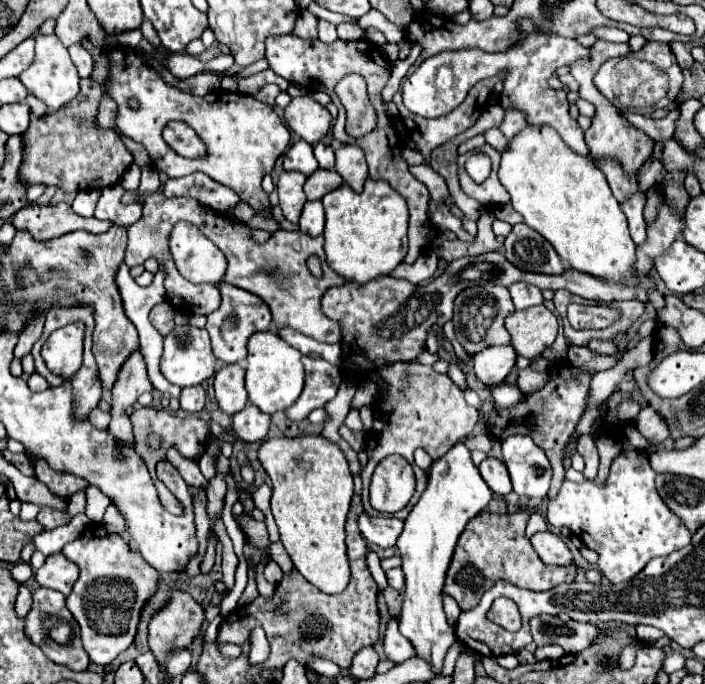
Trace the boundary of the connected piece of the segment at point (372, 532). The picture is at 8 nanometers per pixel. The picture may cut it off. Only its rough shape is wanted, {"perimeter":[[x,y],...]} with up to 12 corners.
{"perimeter":[[363,512],[363,538],[393,548],[403,530],[395,516],[371,518]]}

